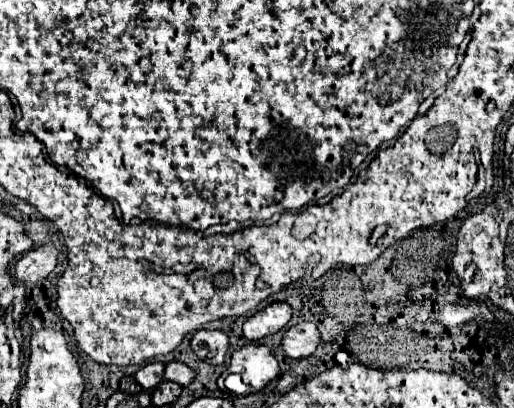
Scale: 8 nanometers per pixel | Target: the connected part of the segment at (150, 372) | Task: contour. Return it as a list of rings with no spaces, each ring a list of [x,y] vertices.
[[[154,362],[154,364],[146,364],[142,366],[136,374],[134,374],[136,382],[144,388],[144,390],[152,390],[156,388],[162,380],[164,380],[164,364],[162,362]]]

